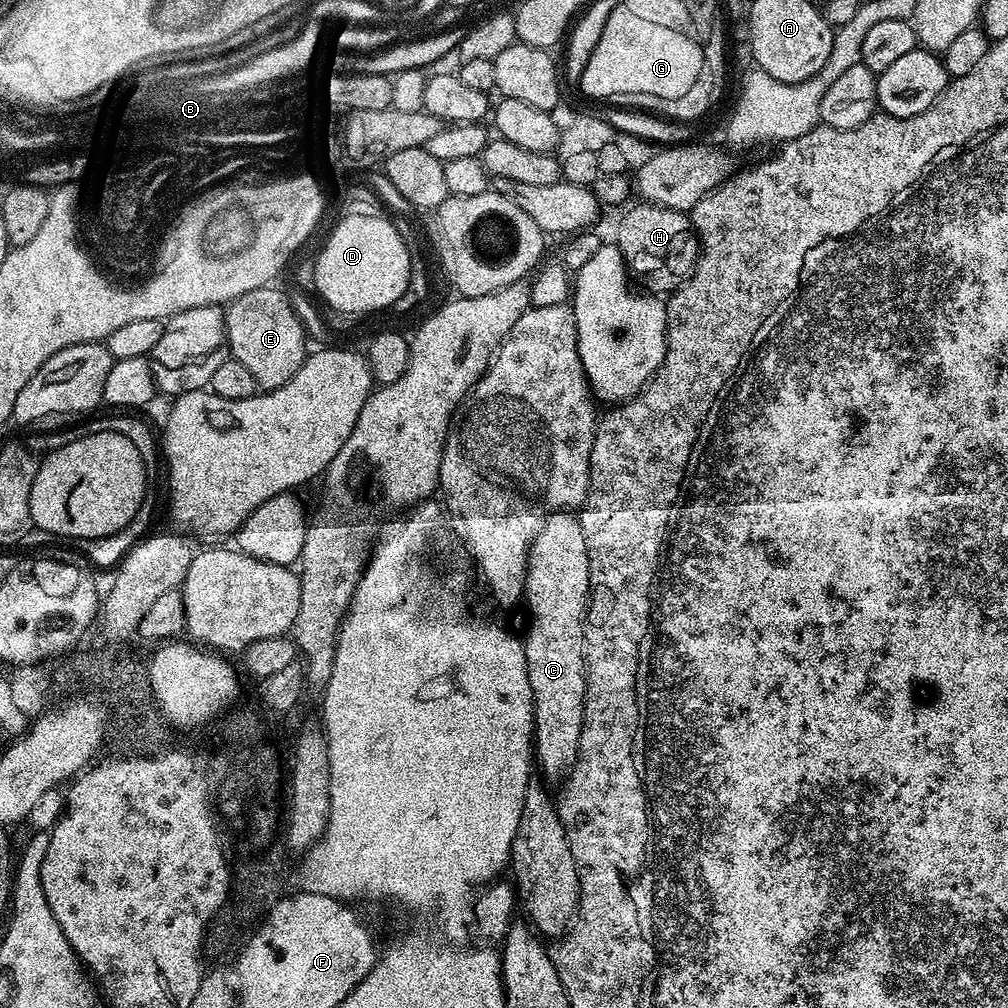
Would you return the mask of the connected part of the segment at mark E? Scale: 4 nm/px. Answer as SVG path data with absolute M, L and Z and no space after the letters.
M276 286L250 290L250 294L242 294L227 305L224 312L224 334L227 351L232 351L229 352L231 359L242 362L242 366L246 366L246 370L250 370L250 374L254 374L257 385L261 389L281 388L283 384L290 382L296 371L304 365L306 333L303 322L292 309L289 297L284 292L280 293Z

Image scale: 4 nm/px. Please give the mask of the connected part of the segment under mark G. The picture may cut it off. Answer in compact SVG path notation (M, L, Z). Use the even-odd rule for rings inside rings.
M616 10L606 18L602 38L585 66L582 88L585 93L590 90L647 90L674 100L694 86L702 62L703 50L692 48L686 35L646 22L627 10Z

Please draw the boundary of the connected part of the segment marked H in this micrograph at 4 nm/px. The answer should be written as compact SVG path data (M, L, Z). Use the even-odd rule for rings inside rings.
M647 202L637 203L633 203L627 209L629 212L621 218L620 225L616 228L614 243L620 249L631 275L640 279L639 287L652 294L664 294L677 283L676 271L679 268L684 268L687 264L688 267L695 265L700 254L696 230L692 227L687 212Z

